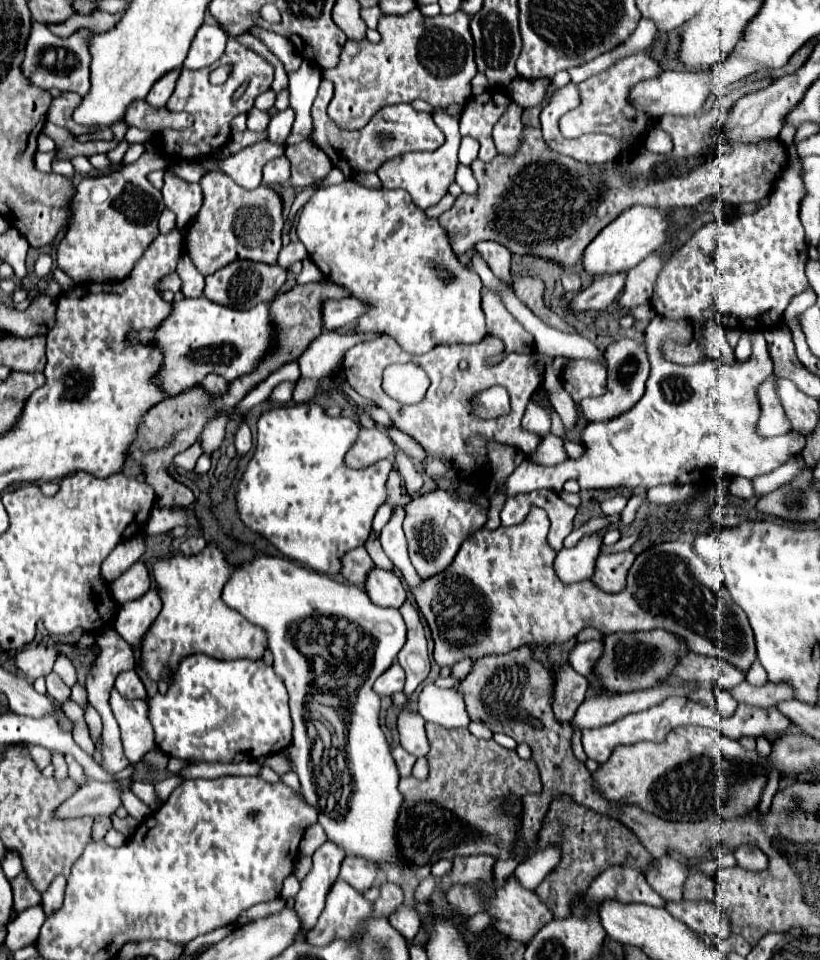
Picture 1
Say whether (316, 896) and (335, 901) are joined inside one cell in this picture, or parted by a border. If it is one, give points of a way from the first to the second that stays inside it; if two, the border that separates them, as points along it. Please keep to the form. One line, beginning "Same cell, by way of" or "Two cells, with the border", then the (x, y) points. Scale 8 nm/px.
Two cells, with the border (308, 930), (314, 928), (315, 923), (318, 923), (319, 915), (322, 914), (325, 908), (326, 896), (328, 895), (330, 888), (337, 881)

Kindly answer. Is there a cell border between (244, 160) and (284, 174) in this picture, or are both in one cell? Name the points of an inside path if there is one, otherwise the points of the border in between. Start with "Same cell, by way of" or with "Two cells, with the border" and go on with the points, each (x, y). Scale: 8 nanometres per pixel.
Two cells, with the border (261, 185), (264, 166), (268, 162), (270, 162), (270, 160), (273, 160), (274, 158), (277, 158), (278, 156), (281, 156), (283, 153), (285, 153)

